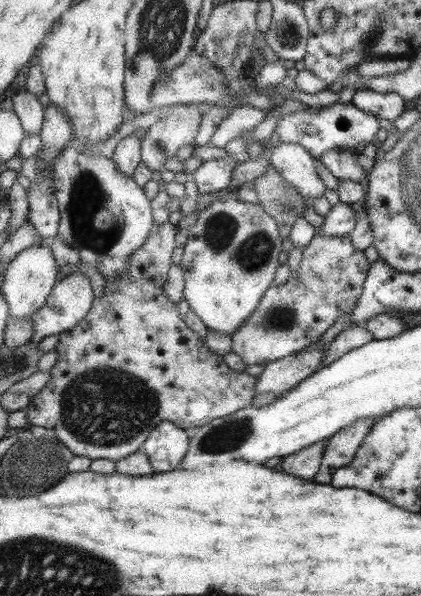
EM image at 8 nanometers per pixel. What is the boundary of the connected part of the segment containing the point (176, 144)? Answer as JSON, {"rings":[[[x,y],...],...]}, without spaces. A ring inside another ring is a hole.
{"rings":[[[198,105],[171,106],[141,139],[141,161],[152,172],[161,171],[164,163],[175,157],[180,147],[194,145],[201,121]]]}

